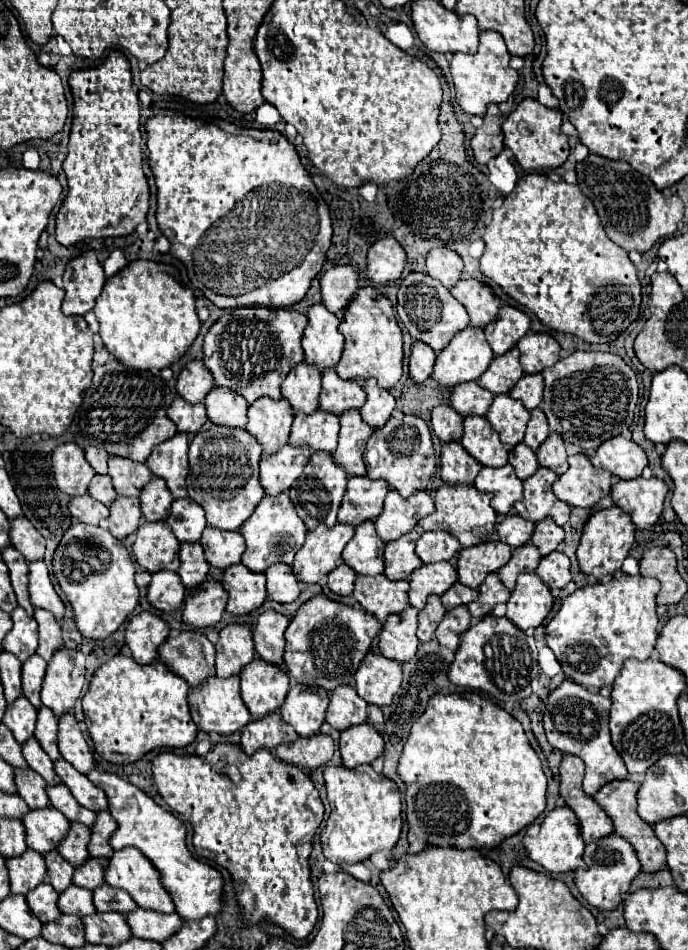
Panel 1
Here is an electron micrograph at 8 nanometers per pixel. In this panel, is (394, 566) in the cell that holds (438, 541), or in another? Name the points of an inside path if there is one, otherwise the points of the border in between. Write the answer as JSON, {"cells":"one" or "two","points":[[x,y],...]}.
{"cells":"two","points":[[421,531],[420,538],[417,540],[417,542],[415,542],[415,552],[417,553],[417,556],[423,561],[424,565]]}

